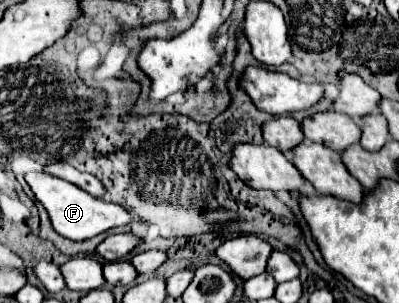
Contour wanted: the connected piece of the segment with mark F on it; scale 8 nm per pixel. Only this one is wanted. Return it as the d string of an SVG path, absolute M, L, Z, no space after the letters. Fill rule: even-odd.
M32 171L26 175L26 183L30 185L34 197L44 205L44 209L48 211L48 217L52 221L52 227L56 233L60 233L62 237L68 237L72 241L84 241L90 239L98 233L104 233L112 227L120 227L120 225L132 225L136 221L142 223L142 219L134 219L124 207L116 205L116 203L106 203L98 197L92 197L90 193L82 191L80 187L64 181L64 179L56 179L54 175L42 173L42 171Z

